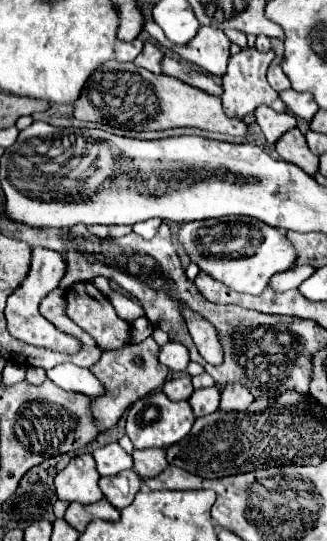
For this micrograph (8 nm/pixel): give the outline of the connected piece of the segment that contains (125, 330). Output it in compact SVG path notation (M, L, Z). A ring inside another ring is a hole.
M91 282L71 286L67 292L67 314L77 326L97 338L103 350L129 344L131 326L115 314L109 300Z

